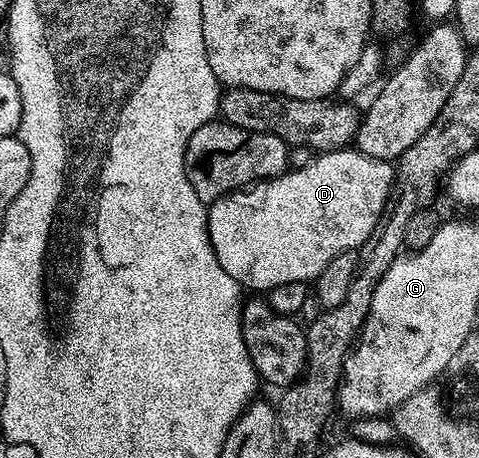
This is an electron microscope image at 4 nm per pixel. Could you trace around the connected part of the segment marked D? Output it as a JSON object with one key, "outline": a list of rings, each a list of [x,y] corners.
{"outline":[[[341,149],[317,154],[305,167],[300,167],[297,171],[289,169],[283,175],[273,175],[271,179],[261,179],[247,189],[232,191],[229,195],[223,195],[221,199],[215,199],[208,207],[208,236],[210,237],[210,245],[218,257],[218,265],[222,265],[222,269],[226,269],[226,273],[230,273],[230,277],[234,277],[234,281],[239,283],[241,288],[248,290],[249,287],[252,290],[249,292],[252,293],[267,293],[278,285],[286,285],[287,283],[314,281],[322,273],[322,269],[326,269],[326,265],[330,265],[330,261],[334,261],[334,257],[338,257],[338,253],[356,251],[360,249],[360,246],[363,248],[377,234],[382,223],[382,216],[393,198],[394,184],[397,179],[397,173],[389,160],[366,157],[361,151],[355,149]]]}

